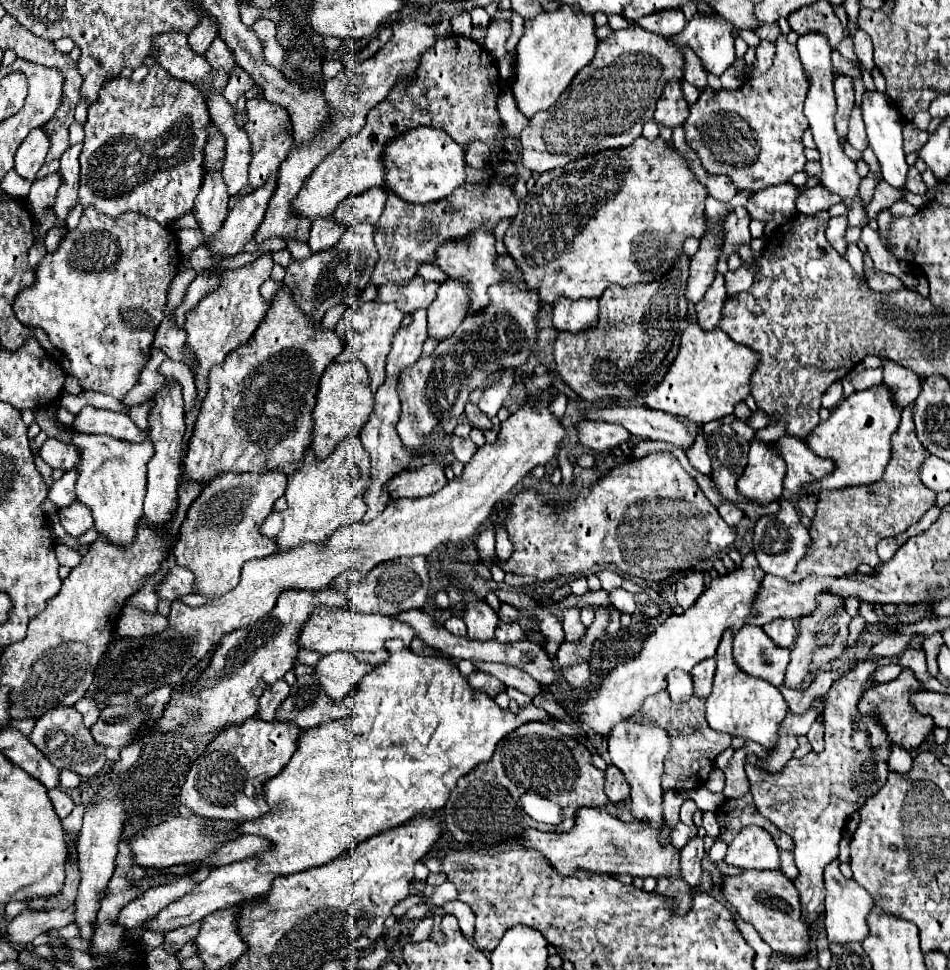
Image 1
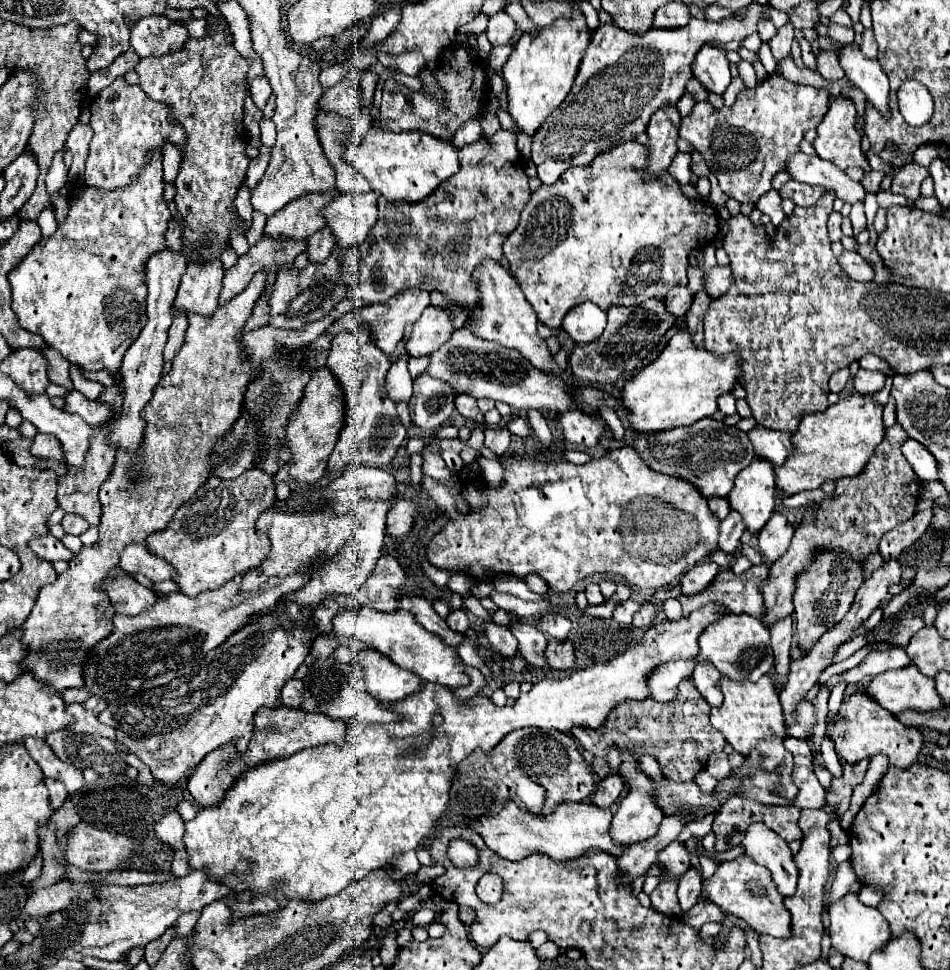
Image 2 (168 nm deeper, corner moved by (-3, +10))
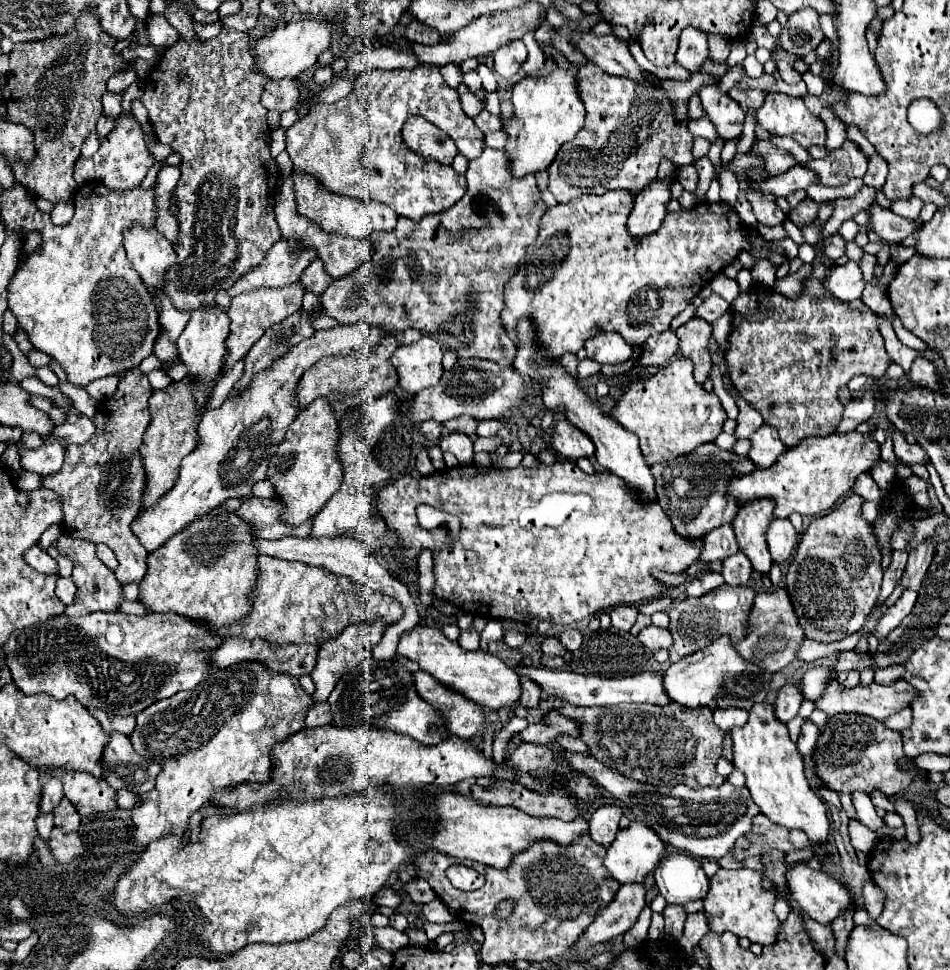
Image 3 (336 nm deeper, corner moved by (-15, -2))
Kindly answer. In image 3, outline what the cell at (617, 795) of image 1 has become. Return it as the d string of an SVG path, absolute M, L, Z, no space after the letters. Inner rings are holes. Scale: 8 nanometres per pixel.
M616 804L600 806L590 818L590 836L602 846L610 846L618 832L618 822L622 818L622 808Z

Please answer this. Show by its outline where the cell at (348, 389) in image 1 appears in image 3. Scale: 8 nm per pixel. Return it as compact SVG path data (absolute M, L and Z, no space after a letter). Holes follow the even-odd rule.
M316 398L312 404L302 410L292 426L288 426L278 452L272 456L268 466L268 480L276 486L278 498L288 506L288 512L282 516L288 524L302 524L316 516L328 498L342 484L342 462L338 458L338 418L328 398Z

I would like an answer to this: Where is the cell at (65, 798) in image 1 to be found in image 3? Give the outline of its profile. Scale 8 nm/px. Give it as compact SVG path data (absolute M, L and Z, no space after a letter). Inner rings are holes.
M54 776L46 778L44 788L42 788L42 806L40 806L40 810L42 812L52 812L60 804L62 798L64 798L62 782L58 778L54 778Z

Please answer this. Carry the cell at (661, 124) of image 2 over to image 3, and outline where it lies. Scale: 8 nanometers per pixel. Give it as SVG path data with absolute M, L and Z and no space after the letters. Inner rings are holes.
M654 178L640 194L636 194L634 210L628 218L628 228L634 236L644 236L656 232L666 216L666 206L672 198L672 180Z

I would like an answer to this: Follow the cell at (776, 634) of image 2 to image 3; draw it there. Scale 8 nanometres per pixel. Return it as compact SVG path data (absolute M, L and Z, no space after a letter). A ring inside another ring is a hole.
M786 680L786 686L782 686L782 690L778 692L778 698L774 702L776 716L782 722L790 722L798 714L802 700L804 700L804 696L798 686L798 680Z

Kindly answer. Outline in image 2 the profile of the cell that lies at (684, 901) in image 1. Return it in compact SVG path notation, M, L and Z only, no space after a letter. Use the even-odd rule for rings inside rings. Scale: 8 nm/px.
M660 880L658 888L650 894L652 908L666 916L680 918L682 910L680 910L680 902L676 898L676 886L678 886L676 880Z

